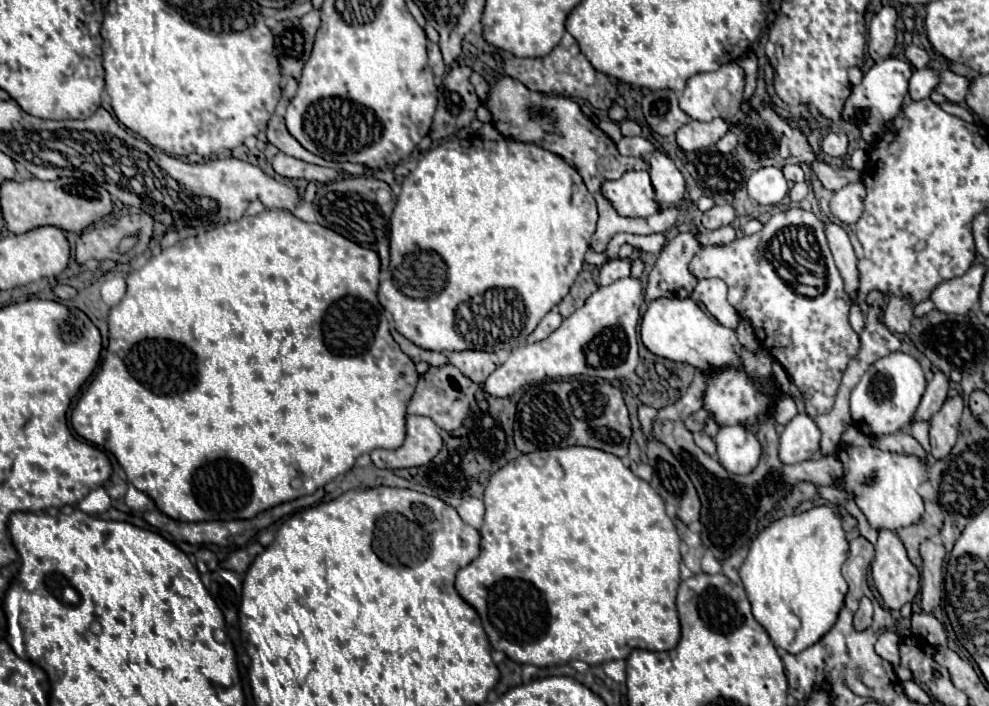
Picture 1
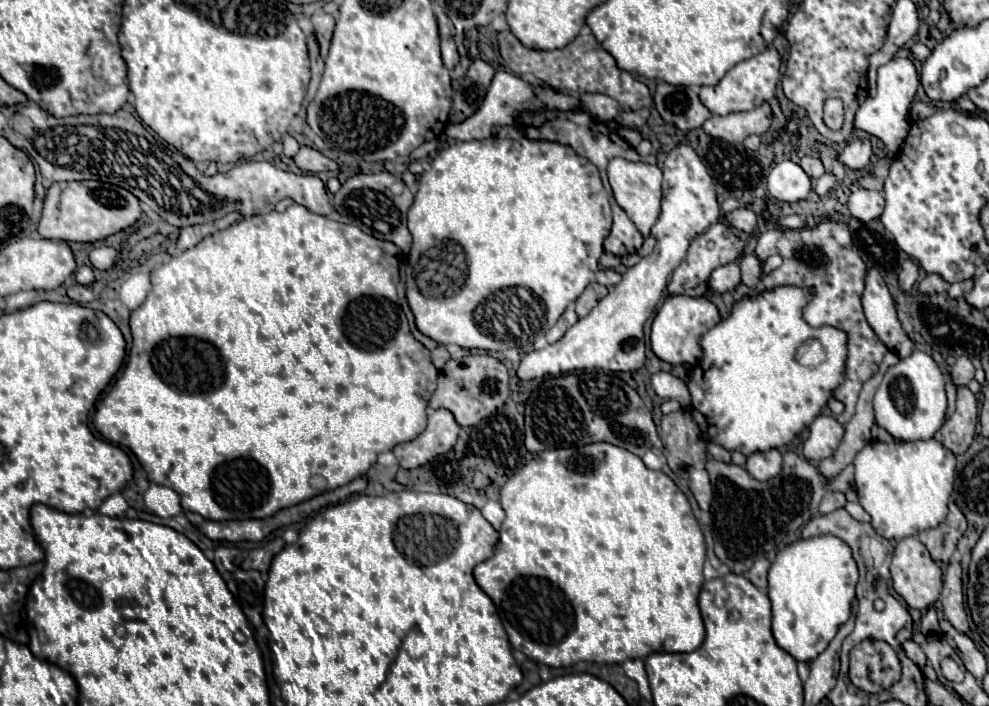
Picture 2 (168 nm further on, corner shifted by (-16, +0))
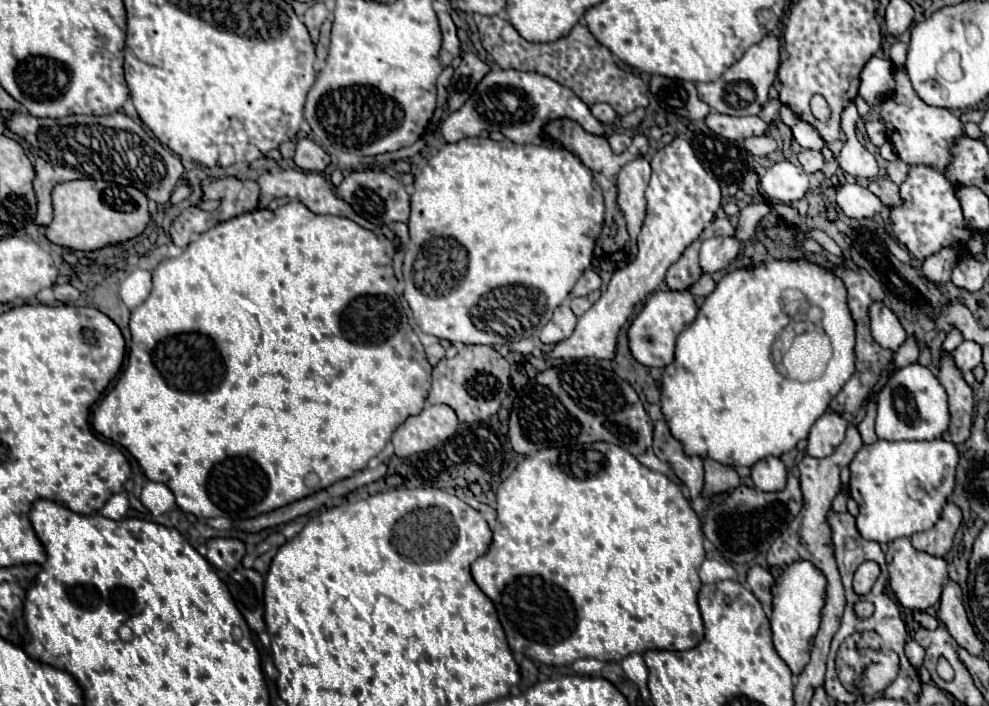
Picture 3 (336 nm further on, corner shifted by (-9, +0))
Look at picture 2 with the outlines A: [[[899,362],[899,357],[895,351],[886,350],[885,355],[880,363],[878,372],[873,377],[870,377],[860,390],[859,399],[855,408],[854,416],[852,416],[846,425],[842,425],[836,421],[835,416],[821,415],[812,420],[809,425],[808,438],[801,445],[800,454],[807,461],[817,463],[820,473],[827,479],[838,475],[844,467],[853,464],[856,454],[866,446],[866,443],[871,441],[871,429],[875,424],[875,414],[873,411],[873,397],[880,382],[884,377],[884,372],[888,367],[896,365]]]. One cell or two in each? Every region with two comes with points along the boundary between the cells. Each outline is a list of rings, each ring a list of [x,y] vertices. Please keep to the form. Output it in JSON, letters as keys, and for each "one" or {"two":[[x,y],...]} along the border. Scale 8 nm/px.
{"A":{"two":[[844,426],[843,434],[834,452],[817,463]]}}

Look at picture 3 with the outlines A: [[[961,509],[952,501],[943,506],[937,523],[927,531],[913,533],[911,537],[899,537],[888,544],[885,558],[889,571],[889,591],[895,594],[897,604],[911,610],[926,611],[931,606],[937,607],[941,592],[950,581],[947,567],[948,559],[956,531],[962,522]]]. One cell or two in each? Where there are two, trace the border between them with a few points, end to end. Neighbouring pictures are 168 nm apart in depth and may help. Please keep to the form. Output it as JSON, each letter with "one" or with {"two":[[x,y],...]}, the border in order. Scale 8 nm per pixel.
{"A":{"two":[[910,537],[911,543],[918,550],[946,558]]}}

